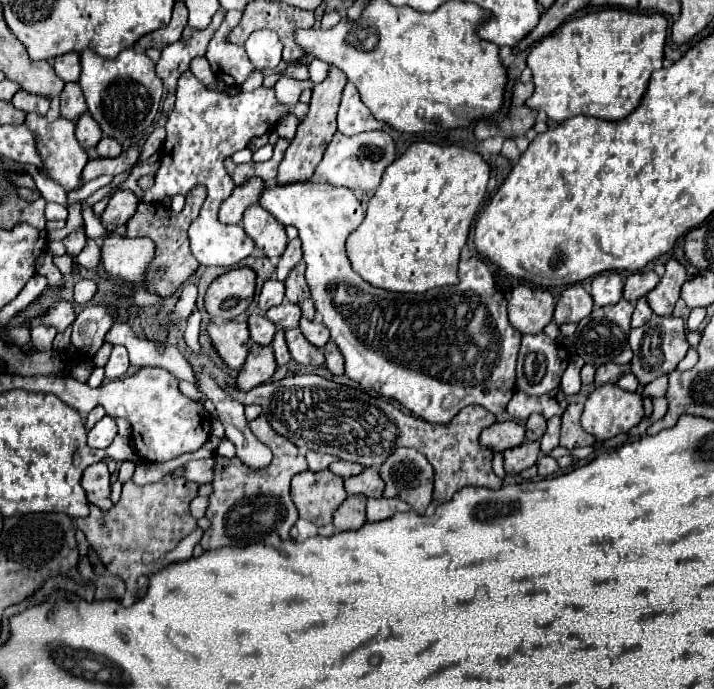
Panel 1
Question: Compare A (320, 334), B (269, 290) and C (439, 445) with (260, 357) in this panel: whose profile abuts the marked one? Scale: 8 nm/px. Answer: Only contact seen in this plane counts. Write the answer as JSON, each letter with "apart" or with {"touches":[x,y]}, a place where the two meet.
{"A":"apart","B":"apart","C":{"touches":[251,389]}}

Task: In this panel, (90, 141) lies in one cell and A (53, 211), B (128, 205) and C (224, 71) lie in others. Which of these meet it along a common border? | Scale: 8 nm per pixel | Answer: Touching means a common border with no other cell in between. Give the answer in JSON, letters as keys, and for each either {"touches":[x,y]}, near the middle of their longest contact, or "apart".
{"A":"apart","B":"apart","C":"apart"}

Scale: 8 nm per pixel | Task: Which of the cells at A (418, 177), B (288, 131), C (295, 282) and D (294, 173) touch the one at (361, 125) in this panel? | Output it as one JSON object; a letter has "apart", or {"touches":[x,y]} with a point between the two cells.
{"A":"apart","B":"apart","C":"apart","D":{"touches":[338,106]}}

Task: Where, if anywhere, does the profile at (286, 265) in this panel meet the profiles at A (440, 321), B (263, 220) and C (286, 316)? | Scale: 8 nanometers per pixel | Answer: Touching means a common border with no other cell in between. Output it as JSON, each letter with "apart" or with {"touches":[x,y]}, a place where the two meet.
{"A":{"touches":[301,248]},"B":{"touches":[283,251]},"C":"apart"}

